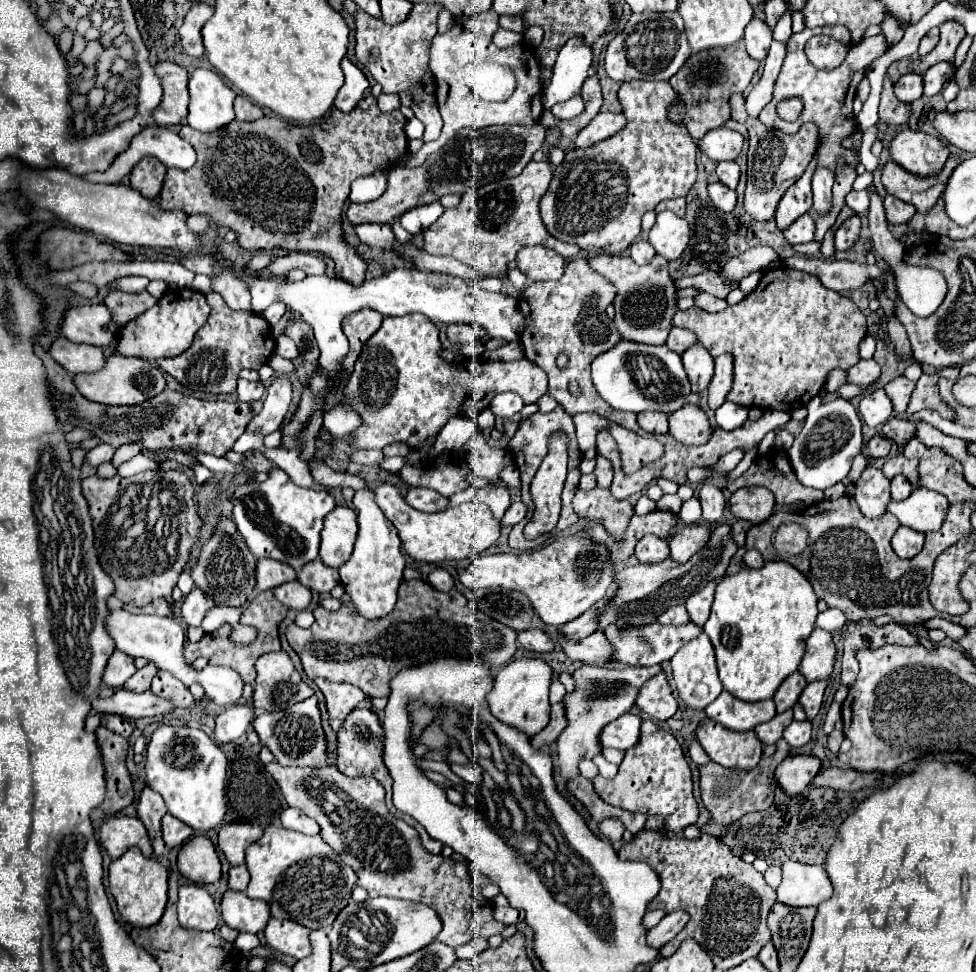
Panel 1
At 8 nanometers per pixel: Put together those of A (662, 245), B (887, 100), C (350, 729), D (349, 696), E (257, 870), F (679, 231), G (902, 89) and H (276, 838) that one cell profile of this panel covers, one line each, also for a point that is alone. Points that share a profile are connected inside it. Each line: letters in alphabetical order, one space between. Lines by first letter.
A F
B
C
D
E H
G

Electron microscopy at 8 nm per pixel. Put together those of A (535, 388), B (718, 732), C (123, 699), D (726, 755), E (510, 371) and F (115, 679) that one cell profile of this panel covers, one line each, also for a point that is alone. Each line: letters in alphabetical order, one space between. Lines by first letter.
A E
B D
C
F

